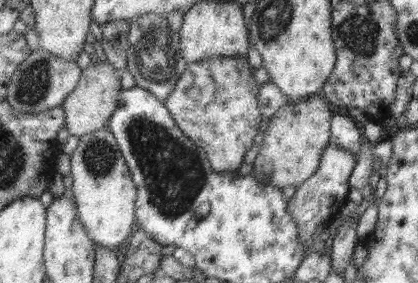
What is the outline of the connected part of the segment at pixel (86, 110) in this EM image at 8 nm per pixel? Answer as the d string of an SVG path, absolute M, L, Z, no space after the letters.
M93 60L86 69L81 69L75 89L67 95L62 109L65 113L65 127L71 136L81 138L99 129L107 129L111 115L117 108L121 88L120 79L115 76L114 67L109 62Z

